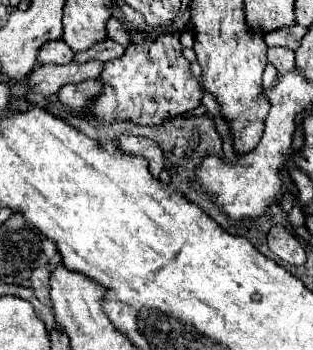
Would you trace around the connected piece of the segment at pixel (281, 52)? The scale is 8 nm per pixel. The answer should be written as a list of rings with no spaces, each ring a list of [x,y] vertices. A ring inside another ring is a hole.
[[[269,47],[269,63],[275,65],[277,73],[287,73],[295,67],[295,51],[287,47]]]

